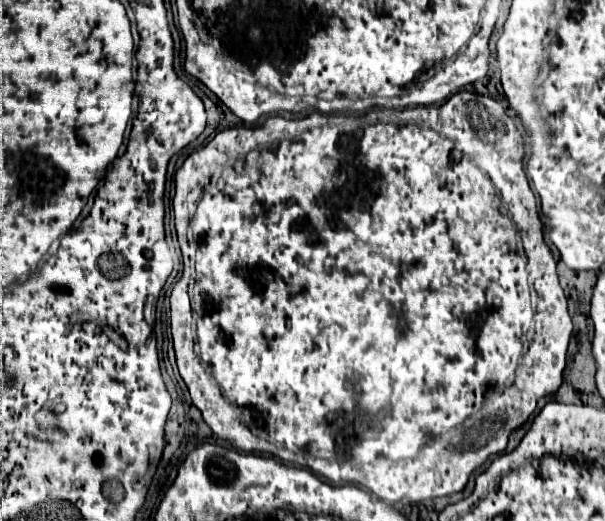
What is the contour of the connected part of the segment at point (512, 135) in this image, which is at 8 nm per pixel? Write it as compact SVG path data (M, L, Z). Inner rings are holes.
M458 91L440 107L432 105L402 111L374 109L366 115L324 115L312 111L302 119L276 115L254 129L224 129L208 145L188 155L176 171L178 197L174 197L174 215L178 241L180 247L186 249L182 251L186 259L184 273L170 295L172 339L178 373L208 427L240 451L272 453L286 463L314 469L316 475L334 485L362 485L386 503L396 503L404 497L424 501L462 491L474 469L482 467L490 455L506 449L510 433L528 421L538 399L558 391L574 329L566 295L558 283L556 259L544 243L544 223L524 173L524 151L524 135L500 101L470 91ZM192 229L196 245L194 277L192 257L188 253ZM194 323L198 329L198 353ZM244 425L252 433L244 433ZM430 449L438 459L420 461L422 465L416 469L404 469L404 465L400 465Z

